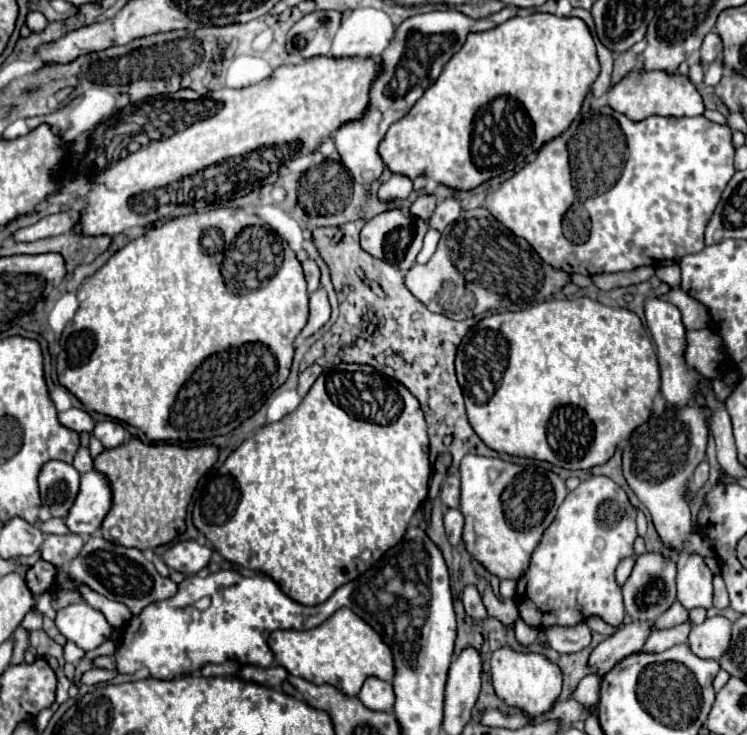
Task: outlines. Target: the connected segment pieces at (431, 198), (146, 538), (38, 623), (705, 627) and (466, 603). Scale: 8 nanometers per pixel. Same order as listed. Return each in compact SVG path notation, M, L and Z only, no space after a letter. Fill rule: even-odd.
M419 195L413 203L411 203L411 209L409 213L415 215L415 217L421 217L425 221L429 221L431 213L435 211L435 205L437 205L437 197L435 195Z
M131 437L119 447L105 449L95 457L95 469L109 477L113 489L113 507L101 525L103 537L111 539L111 529L117 525L117 545L145 551L173 541L185 531L185 515L191 495L199 479L215 465L217 457L219 447L215 445L145 445L139 437Z
M31 610L27 615L25 615L20 626L25 627L26 629L40 630L43 628L43 618L41 615L38 615L35 610Z
M723 615L707 617L701 625L693 625L687 641L697 657L719 659L731 641L731 621Z
M467 585L463 589L463 607L465 607L465 613L469 617L473 617L475 621L481 621L487 617L487 611L485 611L485 605L481 601L481 593L477 591L475 585Z

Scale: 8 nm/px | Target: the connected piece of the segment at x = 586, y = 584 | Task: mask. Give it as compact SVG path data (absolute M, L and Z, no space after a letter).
M589 477L585 479L577 489L569 491L569 495L565 497L565 501L561 503L559 511L557 511L557 517L553 519L553 523L547 527L547 531L543 533L539 545L535 547L533 555L531 555L531 561L529 561L529 569L527 573L517 581L517 603L519 603L519 615L525 619L525 623L529 623L531 627L537 627L537 629L543 629L543 627L549 627L549 625L577 625L581 621L585 621L587 617L591 615L599 615L605 623L611 623L611 625L621 625L623 623L623 617L625 617L625 609L623 609L623 599L621 599L621 587L615 583L615 567L627 559L627 557L633 557L635 551L633 551L633 543L637 539L637 525L635 525L635 507L629 503L625 491L615 483L611 481L609 477Z

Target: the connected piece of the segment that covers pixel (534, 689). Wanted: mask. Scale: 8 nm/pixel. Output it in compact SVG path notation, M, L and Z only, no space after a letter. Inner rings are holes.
M501 647L491 655L491 679L497 697L509 707L521 707L525 713L537 717L555 705L561 693L561 669L541 653L519 653L511 647Z

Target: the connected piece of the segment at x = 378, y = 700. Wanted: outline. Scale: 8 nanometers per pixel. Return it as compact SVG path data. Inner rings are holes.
M377 677L365 679L361 691L357 693L361 703L373 711L391 711L395 705L393 685L389 681L381 681Z

